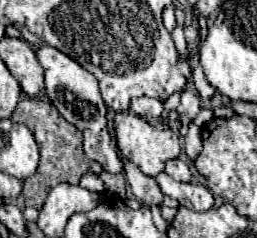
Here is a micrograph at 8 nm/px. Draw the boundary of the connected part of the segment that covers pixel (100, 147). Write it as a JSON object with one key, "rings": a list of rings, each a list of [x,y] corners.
{"rings":[[[53,46],[39,48],[37,60],[45,68],[45,92],[47,92],[49,100],[53,102],[53,106],[59,110],[59,114],[67,122],[71,122],[73,126],[77,126],[83,132],[85,156],[89,160],[99,162],[103,166],[103,170],[107,170],[111,174],[123,172],[121,160],[117,156],[115,146],[111,144],[111,136],[107,130],[107,106],[101,98],[97,78],[93,78],[93,74],[89,74],[83,66],[79,66],[75,60],[71,60],[69,56],[65,56],[63,52],[59,52]]]}

